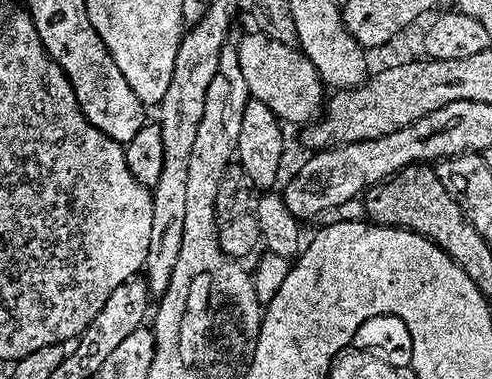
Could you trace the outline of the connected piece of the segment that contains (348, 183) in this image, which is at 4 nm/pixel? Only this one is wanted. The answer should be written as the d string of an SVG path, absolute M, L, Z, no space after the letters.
M436 109L420 117L406 128L388 133L379 139L340 143L313 152L314 156L286 183L284 198L288 209L300 221L314 219L318 214L329 213L344 201L359 198L371 187L390 179L397 171L415 165L430 165L446 159L446 110Z

